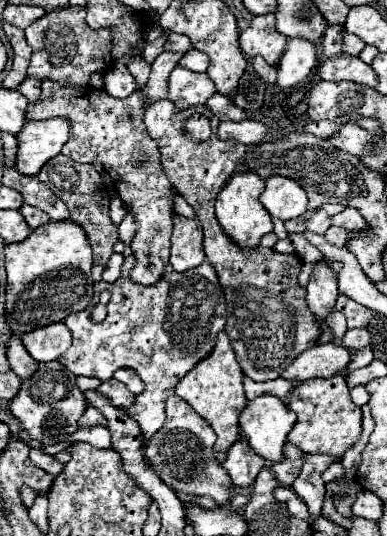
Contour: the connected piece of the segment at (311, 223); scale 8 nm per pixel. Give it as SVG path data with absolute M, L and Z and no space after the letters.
M319 209L319 211L307 221L307 227L309 227L309 231L313 231L313 233L325 233L325 231L331 227L331 217L329 217L323 209Z

